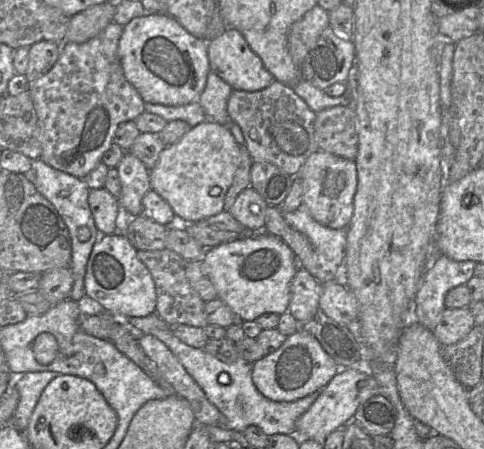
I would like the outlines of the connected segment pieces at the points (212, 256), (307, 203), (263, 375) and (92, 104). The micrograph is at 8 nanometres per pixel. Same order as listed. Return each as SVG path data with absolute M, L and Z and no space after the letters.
M268 234L243 235L233 241L206 249L203 272L214 285L218 298L241 319L255 321L264 313L278 315L288 311L291 281L300 268L291 248L280 238Z
M317 150L304 163L295 176L301 179L304 187L302 206L319 224L332 229L346 229L353 215L353 198L357 187L357 170L355 160L336 156Z
M300 329L288 335L275 351L252 364L252 381L266 398L277 402L291 402L323 389L336 375L336 363L318 340Z
M112 22L98 36L88 40L85 43L78 44L73 42L63 42L60 56L55 65L47 73L40 76L30 86L29 94L32 98L38 117L38 140L42 146L40 160L57 170L68 173L80 179L84 179L101 162L103 154L113 144L113 138L119 124L127 121L134 121L135 118L145 112L145 102L135 87L126 79L118 54L119 41L123 30L124 26Z

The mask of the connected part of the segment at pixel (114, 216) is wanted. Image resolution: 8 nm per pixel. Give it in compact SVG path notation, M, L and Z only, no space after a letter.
M104 187L90 189L88 203L97 229L105 235L121 230L122 208L118 198Z

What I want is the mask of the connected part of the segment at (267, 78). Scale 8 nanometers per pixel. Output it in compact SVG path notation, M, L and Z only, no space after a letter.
M228 28L217 38L207 42L210 69L227 82L234 90L255 92L271 85L275 78L265 68L261 58L253 52L243 35Z

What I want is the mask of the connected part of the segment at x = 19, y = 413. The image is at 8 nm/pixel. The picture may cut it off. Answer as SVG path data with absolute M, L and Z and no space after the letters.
M42 371L26 372L14 377L13 385L18 390L19 400L11 423L8 424L24 432L42 391L58 375L57 372Z

